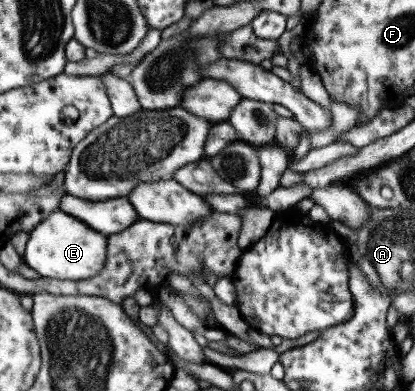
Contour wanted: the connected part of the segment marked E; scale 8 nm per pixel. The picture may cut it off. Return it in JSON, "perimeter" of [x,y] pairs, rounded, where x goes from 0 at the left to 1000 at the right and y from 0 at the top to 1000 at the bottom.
{"perimeter":[[[145,537],[120,542],[67,596],[48,657],[67,688],[87,691],[99,711],[140,716],[207,716],[239,698],[255,662],[255,604],[207,578],[186,558]]]}

